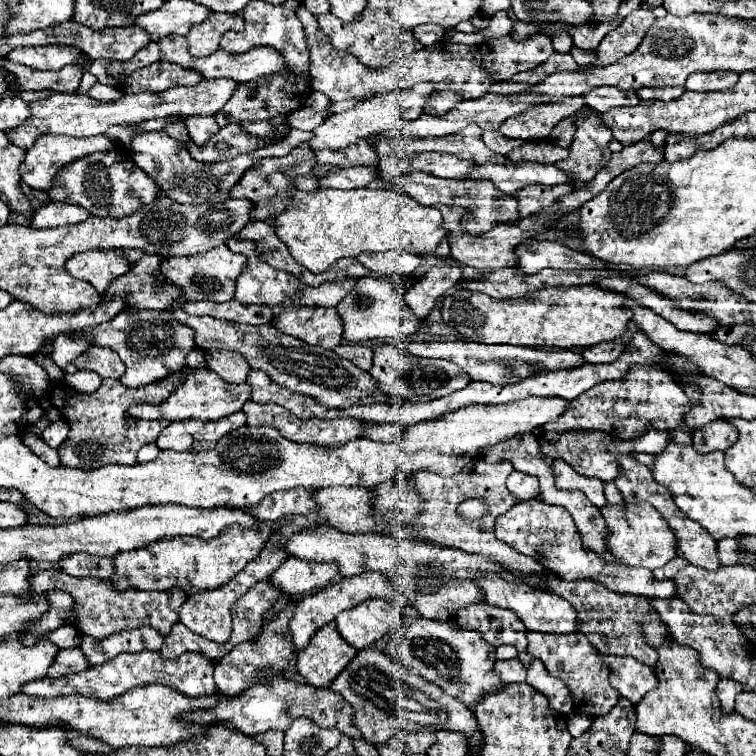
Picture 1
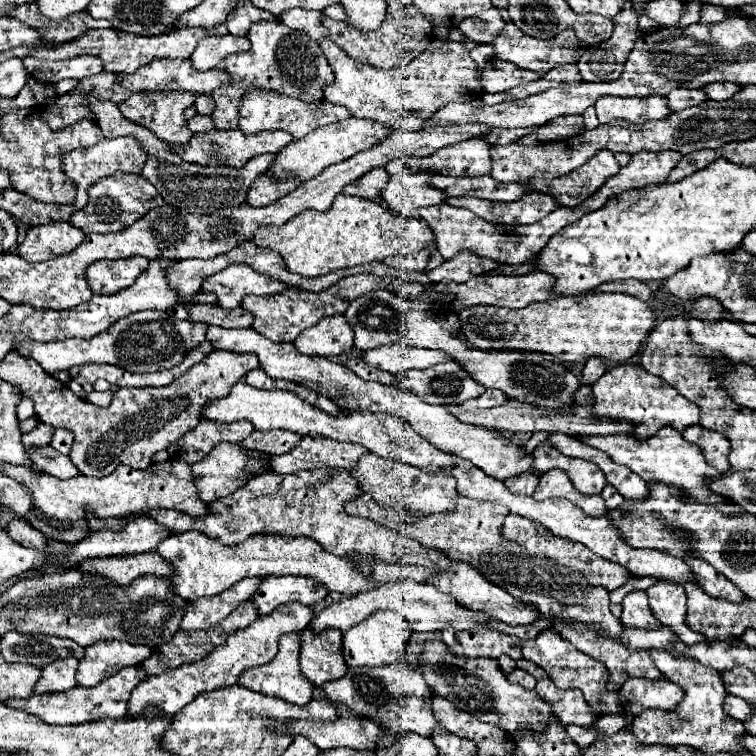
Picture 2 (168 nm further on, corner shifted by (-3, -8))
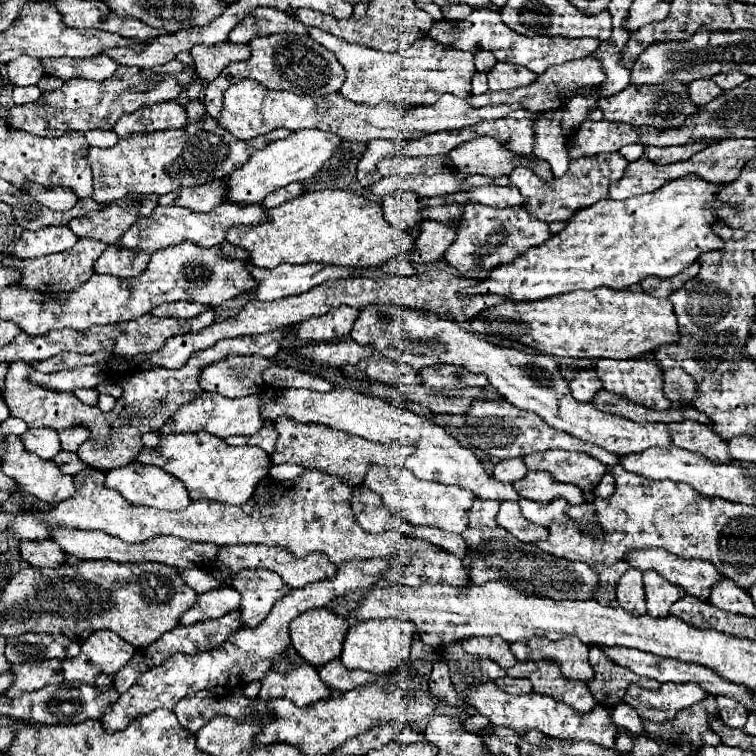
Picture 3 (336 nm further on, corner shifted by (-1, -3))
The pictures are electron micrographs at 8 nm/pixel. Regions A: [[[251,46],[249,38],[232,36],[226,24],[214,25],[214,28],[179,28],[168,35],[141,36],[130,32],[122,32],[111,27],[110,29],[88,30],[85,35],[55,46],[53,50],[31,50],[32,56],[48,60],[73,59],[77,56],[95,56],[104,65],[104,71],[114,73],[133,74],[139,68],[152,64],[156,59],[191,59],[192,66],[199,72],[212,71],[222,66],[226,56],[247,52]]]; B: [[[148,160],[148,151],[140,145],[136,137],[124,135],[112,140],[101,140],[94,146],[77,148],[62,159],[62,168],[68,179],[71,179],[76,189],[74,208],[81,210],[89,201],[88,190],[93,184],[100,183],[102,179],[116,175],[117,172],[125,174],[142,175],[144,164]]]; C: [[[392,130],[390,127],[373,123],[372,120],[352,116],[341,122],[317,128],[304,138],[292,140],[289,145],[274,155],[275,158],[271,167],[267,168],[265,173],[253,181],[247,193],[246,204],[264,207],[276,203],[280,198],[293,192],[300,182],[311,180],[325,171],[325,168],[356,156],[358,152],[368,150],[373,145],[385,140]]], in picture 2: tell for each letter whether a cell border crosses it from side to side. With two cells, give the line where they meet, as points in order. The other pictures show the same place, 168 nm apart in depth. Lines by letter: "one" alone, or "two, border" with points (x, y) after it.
A: two, border (229, 33), (225, 35), (207, 35), (202, 38), (196, 44), (190, 54), (190, 58)
B: one
C: two, border (265, 174), (275, 179), (295, 178), (300, 181)

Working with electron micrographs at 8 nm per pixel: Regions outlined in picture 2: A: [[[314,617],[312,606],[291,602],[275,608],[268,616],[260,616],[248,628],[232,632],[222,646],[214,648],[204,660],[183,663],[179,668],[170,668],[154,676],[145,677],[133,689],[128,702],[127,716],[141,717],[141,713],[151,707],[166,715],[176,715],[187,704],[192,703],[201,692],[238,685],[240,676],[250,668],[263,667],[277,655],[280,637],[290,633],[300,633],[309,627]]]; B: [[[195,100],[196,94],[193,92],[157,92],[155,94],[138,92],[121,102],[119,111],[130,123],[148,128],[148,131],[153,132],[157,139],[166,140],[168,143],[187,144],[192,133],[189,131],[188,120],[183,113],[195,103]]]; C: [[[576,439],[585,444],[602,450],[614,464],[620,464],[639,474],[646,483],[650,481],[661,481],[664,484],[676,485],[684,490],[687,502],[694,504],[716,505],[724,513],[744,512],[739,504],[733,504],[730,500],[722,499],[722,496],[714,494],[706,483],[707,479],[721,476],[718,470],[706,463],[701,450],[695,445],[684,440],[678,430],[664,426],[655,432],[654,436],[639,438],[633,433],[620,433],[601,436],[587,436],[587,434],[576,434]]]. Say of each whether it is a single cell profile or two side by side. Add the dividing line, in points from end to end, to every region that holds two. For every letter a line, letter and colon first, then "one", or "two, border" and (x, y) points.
A: one
B: one
C: one

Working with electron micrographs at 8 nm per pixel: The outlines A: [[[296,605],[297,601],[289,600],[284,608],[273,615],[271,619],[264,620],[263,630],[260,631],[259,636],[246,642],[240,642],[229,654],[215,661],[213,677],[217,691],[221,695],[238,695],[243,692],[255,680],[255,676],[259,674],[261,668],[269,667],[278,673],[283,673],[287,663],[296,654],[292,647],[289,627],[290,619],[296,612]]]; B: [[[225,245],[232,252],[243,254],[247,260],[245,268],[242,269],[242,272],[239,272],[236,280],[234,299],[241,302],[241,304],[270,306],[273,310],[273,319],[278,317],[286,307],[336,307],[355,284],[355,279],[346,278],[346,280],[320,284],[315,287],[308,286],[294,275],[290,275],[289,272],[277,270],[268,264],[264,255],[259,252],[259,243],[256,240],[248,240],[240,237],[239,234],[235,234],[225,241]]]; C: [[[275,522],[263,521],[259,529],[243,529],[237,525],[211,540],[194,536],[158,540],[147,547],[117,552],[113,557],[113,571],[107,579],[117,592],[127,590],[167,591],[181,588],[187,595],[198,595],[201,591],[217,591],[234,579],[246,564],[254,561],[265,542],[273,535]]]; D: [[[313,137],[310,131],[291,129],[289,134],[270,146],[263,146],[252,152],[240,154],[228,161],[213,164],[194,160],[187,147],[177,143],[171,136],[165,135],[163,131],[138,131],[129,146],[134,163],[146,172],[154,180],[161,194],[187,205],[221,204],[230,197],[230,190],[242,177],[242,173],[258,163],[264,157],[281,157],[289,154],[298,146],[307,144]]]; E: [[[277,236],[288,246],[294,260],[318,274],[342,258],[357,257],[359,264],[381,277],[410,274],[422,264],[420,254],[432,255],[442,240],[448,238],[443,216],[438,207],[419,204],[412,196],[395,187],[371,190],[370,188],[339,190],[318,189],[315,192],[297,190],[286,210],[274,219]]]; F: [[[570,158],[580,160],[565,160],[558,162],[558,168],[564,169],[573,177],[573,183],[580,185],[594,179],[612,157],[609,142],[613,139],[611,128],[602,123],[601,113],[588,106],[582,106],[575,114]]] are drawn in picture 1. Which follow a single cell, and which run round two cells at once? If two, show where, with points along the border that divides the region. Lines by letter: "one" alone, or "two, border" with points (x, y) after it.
A: one
B: one
C: one
D: one
E: two, border (418, 255), (394, 248), (386, 251), (361, 252), (357, 257)
F: one

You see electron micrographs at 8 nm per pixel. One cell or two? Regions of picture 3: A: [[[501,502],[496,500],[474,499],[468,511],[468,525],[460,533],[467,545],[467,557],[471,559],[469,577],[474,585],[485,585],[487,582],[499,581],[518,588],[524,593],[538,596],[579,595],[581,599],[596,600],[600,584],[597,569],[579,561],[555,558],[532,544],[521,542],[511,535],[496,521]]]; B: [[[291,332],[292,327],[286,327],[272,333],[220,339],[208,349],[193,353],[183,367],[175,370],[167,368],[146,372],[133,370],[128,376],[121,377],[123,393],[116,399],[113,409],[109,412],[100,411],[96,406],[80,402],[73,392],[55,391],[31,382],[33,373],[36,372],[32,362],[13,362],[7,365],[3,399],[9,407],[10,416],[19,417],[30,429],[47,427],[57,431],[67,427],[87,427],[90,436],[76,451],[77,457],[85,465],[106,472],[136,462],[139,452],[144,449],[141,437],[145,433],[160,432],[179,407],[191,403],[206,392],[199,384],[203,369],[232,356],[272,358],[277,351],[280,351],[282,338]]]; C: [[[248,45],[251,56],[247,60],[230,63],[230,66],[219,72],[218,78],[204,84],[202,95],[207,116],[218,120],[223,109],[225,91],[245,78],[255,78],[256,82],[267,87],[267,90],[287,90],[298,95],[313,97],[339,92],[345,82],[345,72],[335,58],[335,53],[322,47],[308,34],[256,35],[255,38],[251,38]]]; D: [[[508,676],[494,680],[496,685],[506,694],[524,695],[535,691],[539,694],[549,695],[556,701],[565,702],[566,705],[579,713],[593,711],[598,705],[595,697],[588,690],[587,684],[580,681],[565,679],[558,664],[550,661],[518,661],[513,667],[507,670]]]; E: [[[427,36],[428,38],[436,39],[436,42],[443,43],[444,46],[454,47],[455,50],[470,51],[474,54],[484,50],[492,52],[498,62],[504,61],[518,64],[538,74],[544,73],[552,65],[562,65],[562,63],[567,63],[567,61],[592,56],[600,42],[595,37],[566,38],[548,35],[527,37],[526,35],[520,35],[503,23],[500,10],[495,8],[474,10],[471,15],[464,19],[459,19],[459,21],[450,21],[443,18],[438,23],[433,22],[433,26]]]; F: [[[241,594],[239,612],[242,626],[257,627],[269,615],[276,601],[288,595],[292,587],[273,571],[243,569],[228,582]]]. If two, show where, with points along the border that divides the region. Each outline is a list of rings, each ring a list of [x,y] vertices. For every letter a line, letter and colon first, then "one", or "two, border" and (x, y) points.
A: one
B: one
C: one
D: two, border (508, 676), (525, 677), (531, 683), (532, 690)
E: one
F: one

